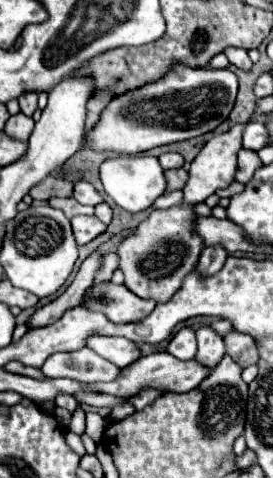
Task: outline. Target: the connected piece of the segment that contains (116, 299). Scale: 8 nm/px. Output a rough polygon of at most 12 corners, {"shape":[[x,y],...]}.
{"shape":[[94,285],[106,303],[84,307],[106,313],[112,323],[142,321],[156,301],[140,299],[124,285]]}

